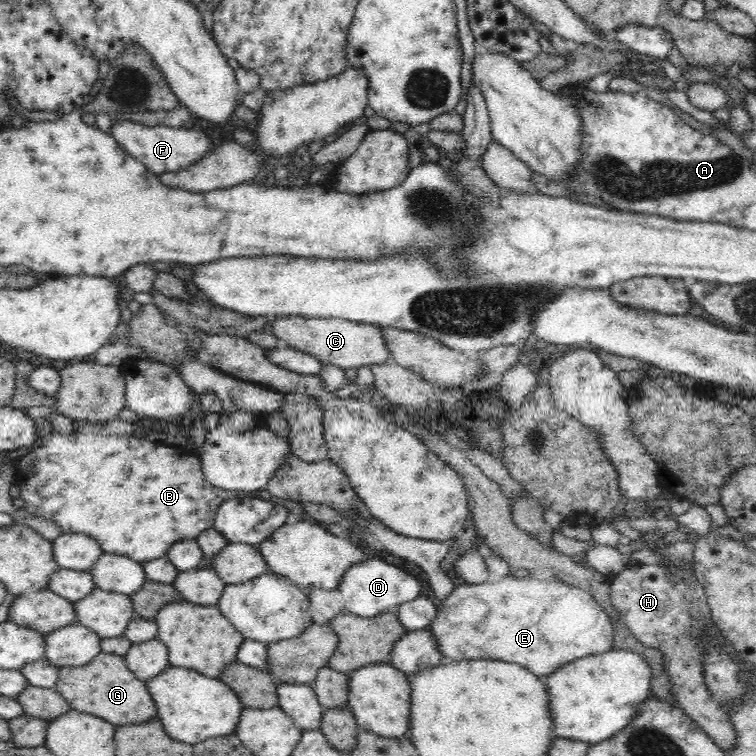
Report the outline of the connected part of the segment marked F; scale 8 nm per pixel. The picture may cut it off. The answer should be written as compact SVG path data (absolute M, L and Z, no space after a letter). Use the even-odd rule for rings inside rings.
M116 119L112 121L111 128L111 136L118 141L118 144L157 175L190 167L214 148L213 138L209 134L185 127L146 126L130 119Z

